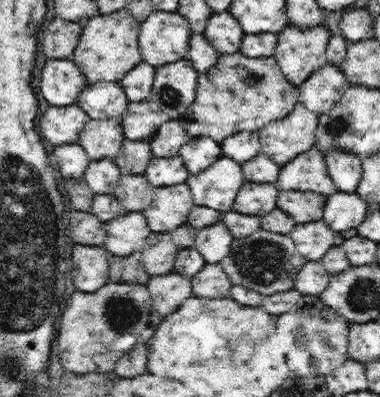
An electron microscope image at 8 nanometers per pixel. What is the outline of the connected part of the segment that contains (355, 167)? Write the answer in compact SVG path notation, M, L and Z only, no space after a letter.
M330 149L324 153L327 168L338 192L354 193L361 180L362 160L356 153Z

